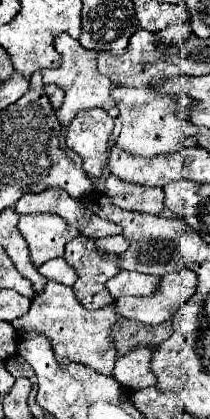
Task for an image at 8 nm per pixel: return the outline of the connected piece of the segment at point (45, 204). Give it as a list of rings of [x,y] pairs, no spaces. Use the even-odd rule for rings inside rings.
[[[50,188],[40,194],[26,194],[16,202],[18,214],[34,214],[34,212],[52,212],[62,216],[70,226],[78,228],[80,234],[92,238],[106,238],[114,234],[122,234],[122,228],[110,220],[100,218],[92,210],[88,210],[82,200],[68,196],[62,188]]]

